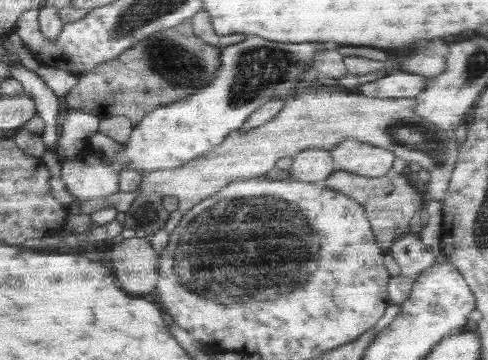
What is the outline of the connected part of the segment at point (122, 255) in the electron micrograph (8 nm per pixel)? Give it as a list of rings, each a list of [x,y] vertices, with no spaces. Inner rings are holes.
[[[150,238],[124,239],[112,251],[112,261],[122,287],[140,296],[156,290],[158,258]]]

